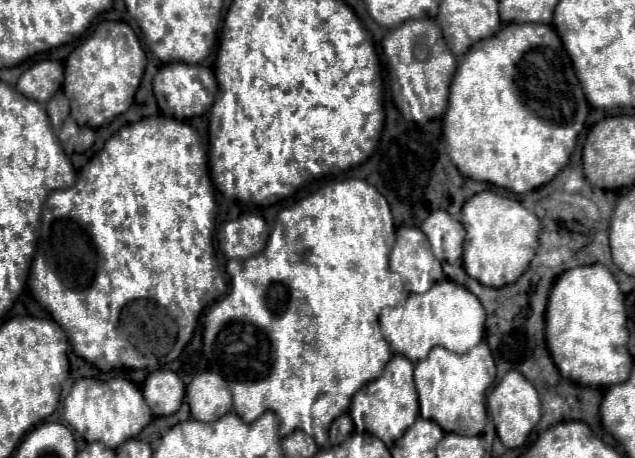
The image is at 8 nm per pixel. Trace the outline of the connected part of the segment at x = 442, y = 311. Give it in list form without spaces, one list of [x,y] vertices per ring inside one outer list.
[[[443,279],[423,295],[409,295],[405,305],[387,307],[379,313],[381,333],[395,353],[417,363],[429,355],[433,347],[445,347],[453,353],[469,353],[483,341],[485,309],[479,299],[463,285]]]

